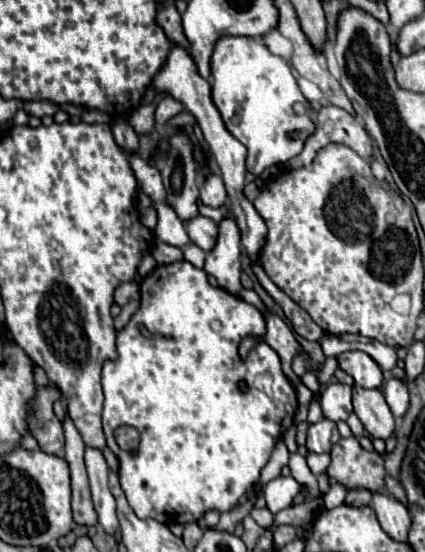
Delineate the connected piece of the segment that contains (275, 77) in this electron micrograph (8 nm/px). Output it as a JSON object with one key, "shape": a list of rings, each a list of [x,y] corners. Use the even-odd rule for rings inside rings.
{"shape":[[[220,37],[212,53],[212,99],[218,107],[226,129],[248,149],[246,167],[256,177],[272,165],[286,163],[296,157],[306,139],[314,135],[314,121],[310,119],[310,103],[298,89],[292,67],[254,37]],[[294,103],[306,107],[304,115],[294,113]]]}

